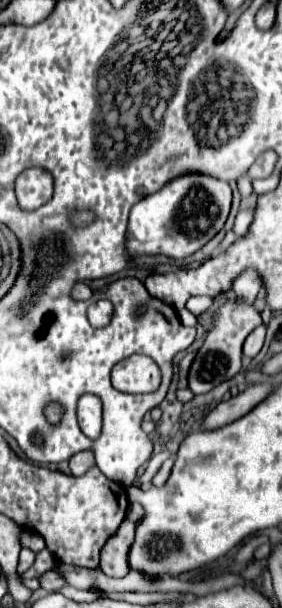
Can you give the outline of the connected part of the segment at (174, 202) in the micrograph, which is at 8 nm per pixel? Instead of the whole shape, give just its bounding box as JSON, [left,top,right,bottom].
[126,174,232,260]

